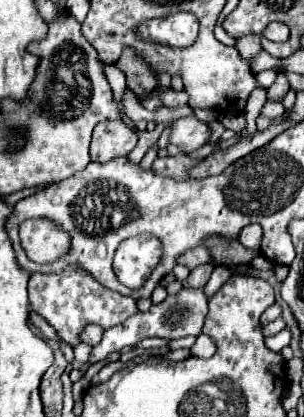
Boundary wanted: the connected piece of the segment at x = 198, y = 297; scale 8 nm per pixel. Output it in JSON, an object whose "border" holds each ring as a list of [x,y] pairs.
{"border":[[[184,285],[176,295],[168,295],[162,303],[152,305],[150,311],[132,315],[124,323],[104,331],[102,341],[92,351],[92,363],[106,359],[108,353],[120,351],[122,347],[136,345],[144,337],[162,337],[162,339],[172,341],[172,339],[182,339],[182,337],[188,337],[188,335],[200,335],[206,313],[208,313],[208,297],[204,293],[204,287],[188,287],[188,285]]]}

